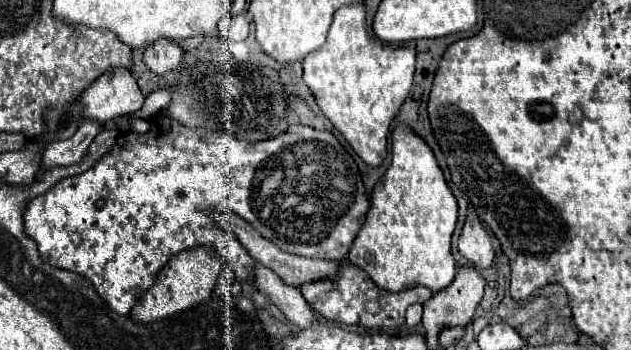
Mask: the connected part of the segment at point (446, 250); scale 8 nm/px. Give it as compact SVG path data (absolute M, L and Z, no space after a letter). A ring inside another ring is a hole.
M398 127L392 133L392 165L372 191L366 223L350 247L348 261L364 269L384 291L398 293L420 285L438 293L456 277L450 253L456 219L456 199L430 147L410 129Z

